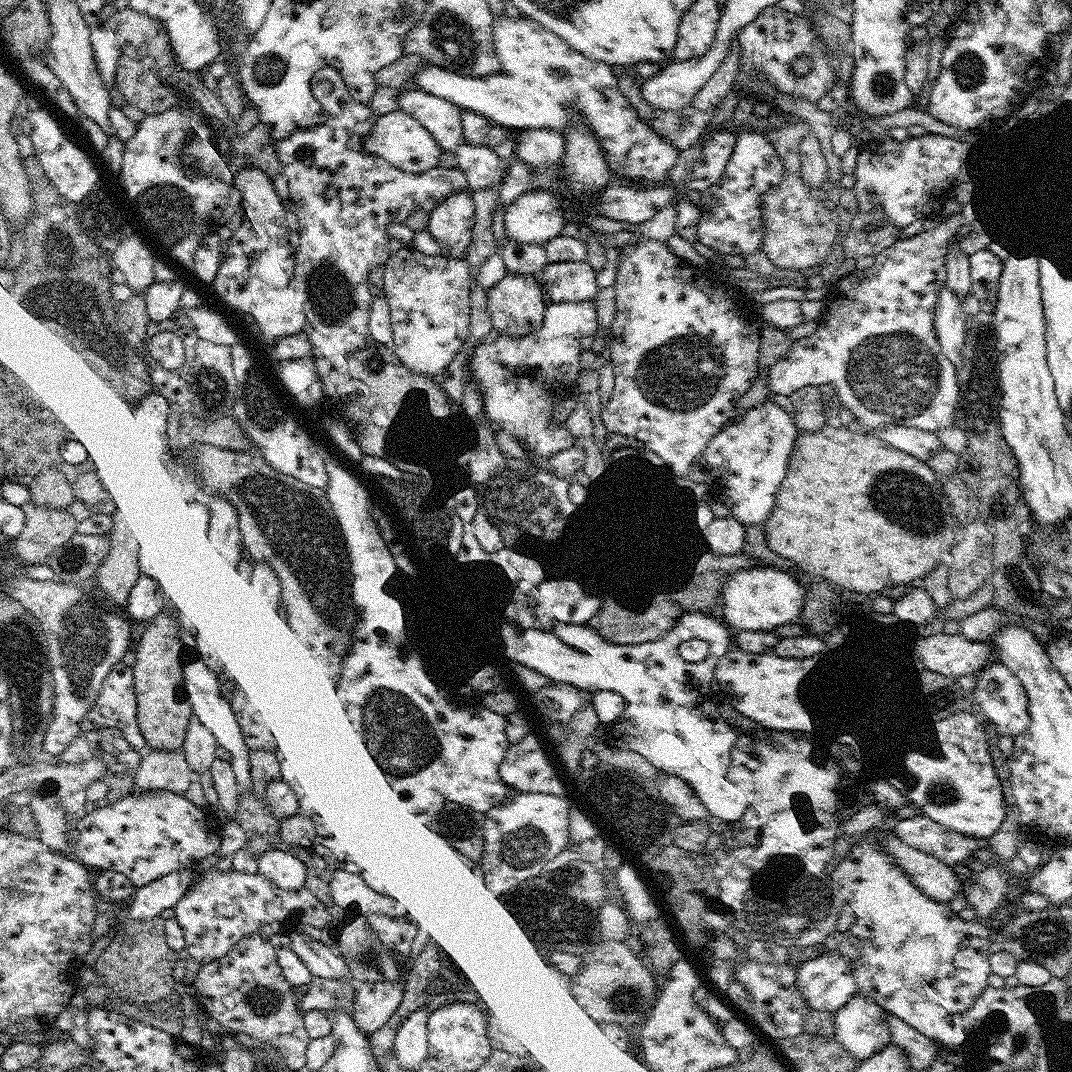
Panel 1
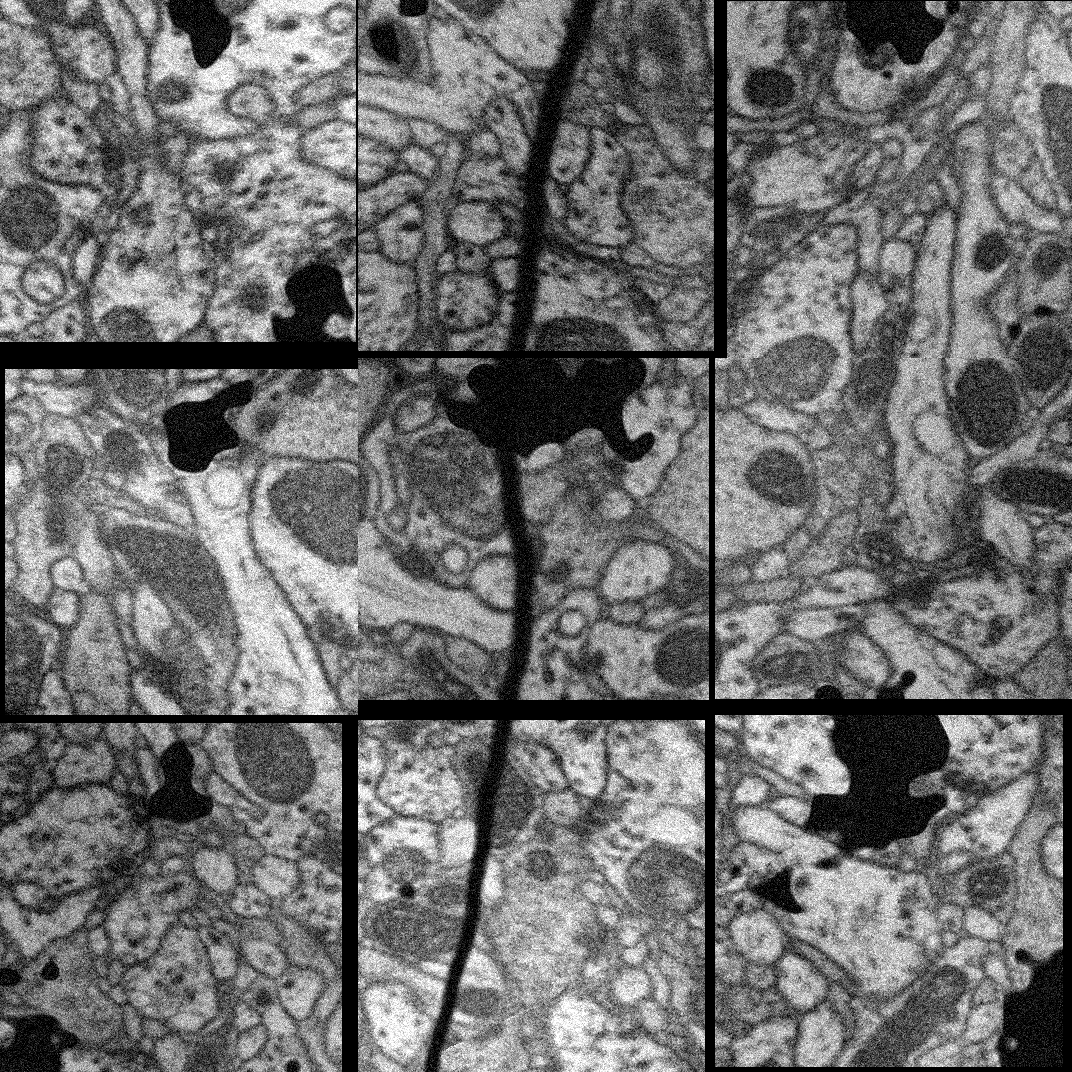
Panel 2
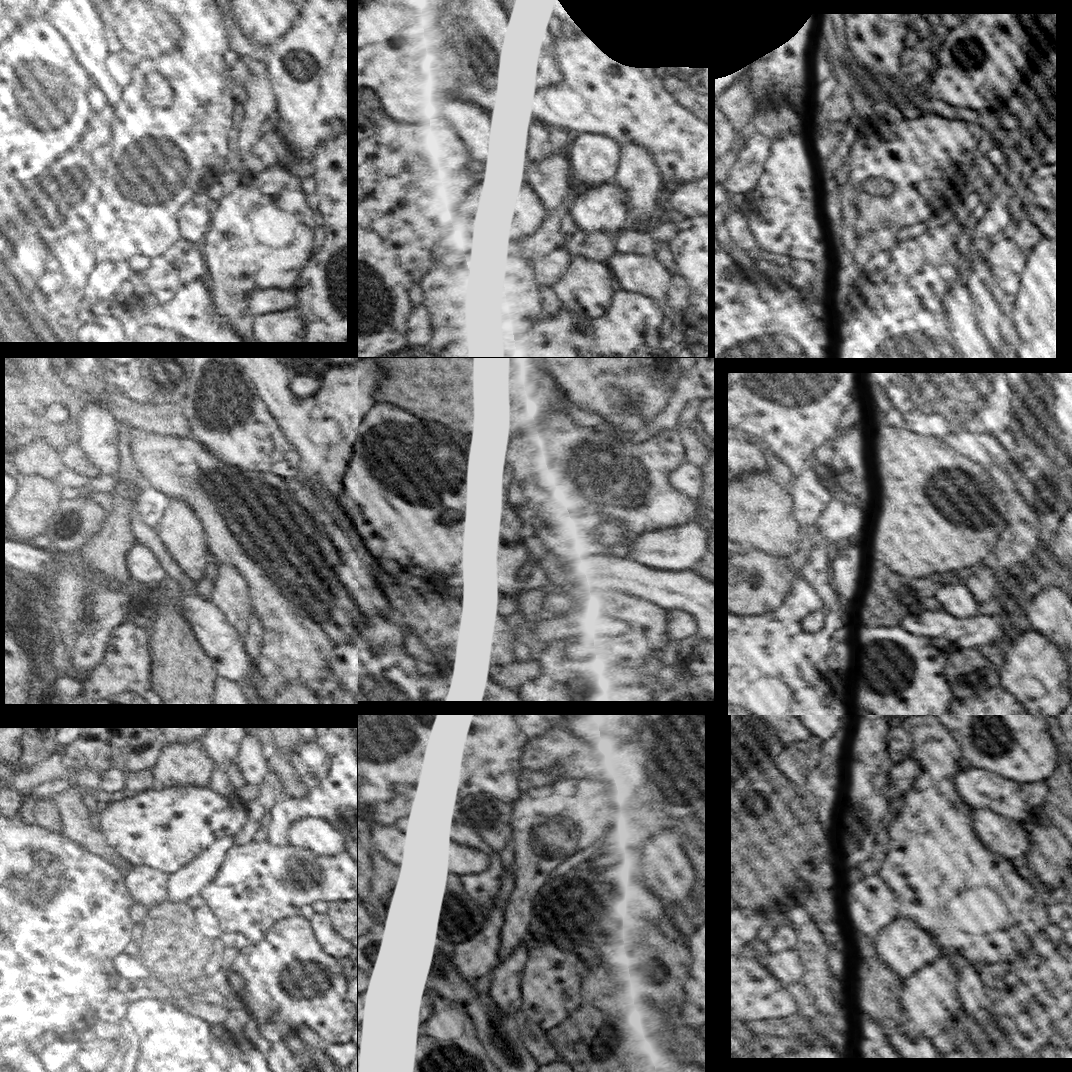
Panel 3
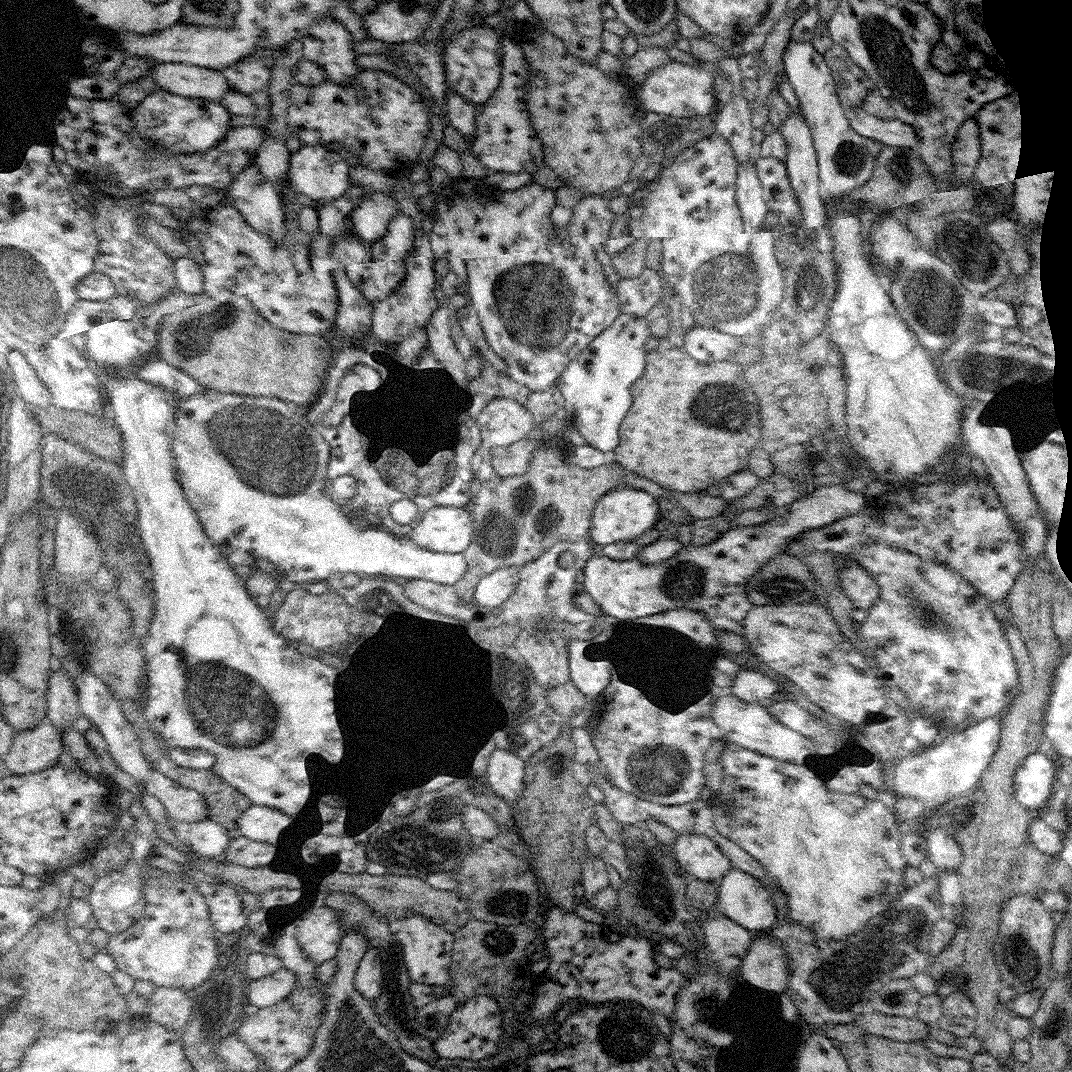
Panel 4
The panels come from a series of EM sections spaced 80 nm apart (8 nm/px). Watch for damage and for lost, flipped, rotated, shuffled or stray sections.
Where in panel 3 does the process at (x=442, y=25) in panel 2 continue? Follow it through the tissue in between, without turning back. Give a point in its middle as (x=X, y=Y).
(x=602, y=93)

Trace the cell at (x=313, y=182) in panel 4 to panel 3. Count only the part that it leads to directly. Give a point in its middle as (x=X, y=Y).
(x=602, y=208)

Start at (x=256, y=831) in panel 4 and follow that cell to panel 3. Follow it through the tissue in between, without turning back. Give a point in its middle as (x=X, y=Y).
(x=456, y=858)

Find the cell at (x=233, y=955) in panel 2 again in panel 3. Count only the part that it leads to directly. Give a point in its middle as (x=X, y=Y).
(x=326, y=935)

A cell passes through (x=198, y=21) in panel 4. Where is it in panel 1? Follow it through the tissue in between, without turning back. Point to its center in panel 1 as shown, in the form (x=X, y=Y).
(x=454, y=36)

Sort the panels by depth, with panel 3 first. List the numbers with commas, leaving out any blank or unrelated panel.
3, 1, 2, 4

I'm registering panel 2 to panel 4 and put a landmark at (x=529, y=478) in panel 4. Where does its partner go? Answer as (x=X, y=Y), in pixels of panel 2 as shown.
(x=545, y=520)

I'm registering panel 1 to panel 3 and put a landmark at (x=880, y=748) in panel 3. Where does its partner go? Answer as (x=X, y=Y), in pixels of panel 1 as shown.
(x=822, y=801)

